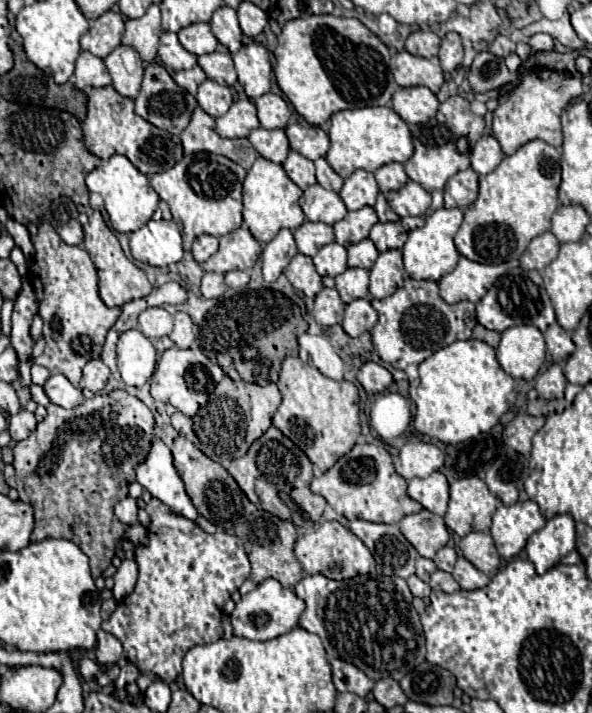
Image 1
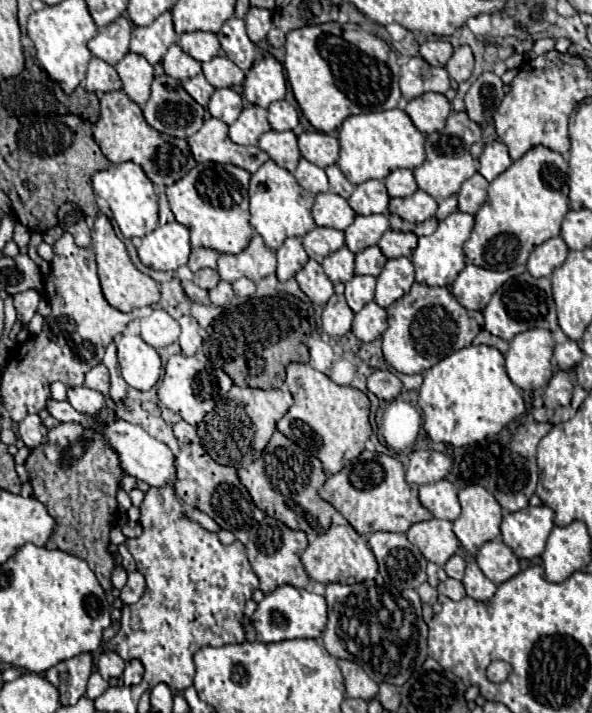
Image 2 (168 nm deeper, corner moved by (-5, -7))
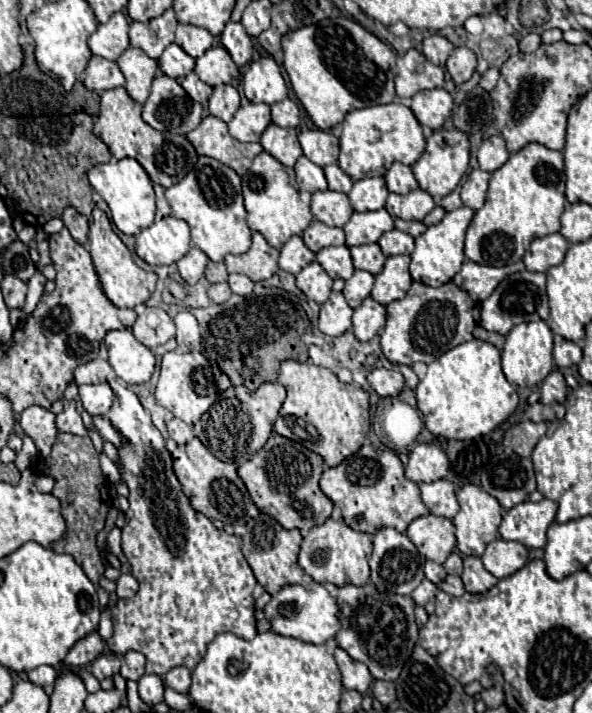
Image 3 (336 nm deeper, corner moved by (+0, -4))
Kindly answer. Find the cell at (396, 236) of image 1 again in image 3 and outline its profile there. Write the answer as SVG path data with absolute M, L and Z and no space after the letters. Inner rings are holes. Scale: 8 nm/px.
M398 229L384 233L380 237L378 245L380 245L380 249L386 257L390 257L390 255L410 255L414 251L414 239L408 233L398 231Z

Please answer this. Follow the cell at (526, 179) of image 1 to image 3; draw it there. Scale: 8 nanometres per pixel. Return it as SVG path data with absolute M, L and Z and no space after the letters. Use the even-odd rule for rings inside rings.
M530 143L492 173L486 203L474 213L466 231L464 255L480 265L510 265L524 257L536 237L560 231L560 215L564 211L564 161L560 151L552 151L540 143Z

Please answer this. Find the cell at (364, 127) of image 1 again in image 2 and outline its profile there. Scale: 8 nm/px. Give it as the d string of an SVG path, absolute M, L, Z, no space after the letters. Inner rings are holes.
M393 108L383 112L369 112L359 116L349 116L339 130L341 156L337 166L347 176L351 184L363 184L367 180L383 180L389 172L397 168L415 170L425 160L425 138L415 128L407 112Z

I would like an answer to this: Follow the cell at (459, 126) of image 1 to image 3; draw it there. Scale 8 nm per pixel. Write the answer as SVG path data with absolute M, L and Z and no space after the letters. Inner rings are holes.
M442 127L438 131L434 131L428 139L426 139L426 151L424 155L412 165L414 177L420 185L420 189L424 189L426 193L430 193L434 199L440 199L444 195L448 195L462 179L462 175L468 169L468 161L470 161L470 141L468 135L456 127Z

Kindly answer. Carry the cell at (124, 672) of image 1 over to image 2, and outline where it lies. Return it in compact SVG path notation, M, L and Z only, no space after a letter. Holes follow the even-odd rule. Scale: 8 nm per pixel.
M129 660L123 672L123 684L125 686L133 686L139 684L143 678L143 664L139 660Z

